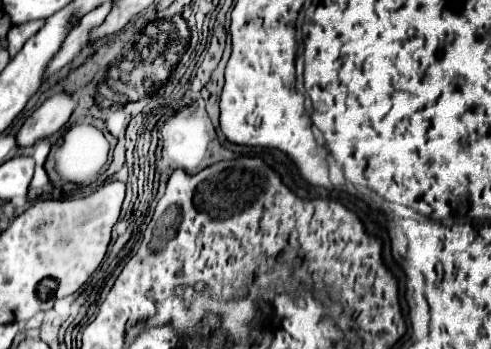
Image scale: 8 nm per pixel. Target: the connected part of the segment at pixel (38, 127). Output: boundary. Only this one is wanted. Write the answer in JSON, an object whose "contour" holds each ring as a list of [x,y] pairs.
{"contour":[[[67,91],[55,93],[25,121],[25,125],[17,133],[17,145],[29,147],[39,139],[57,133],[69,121],[73,109],[75,109],[73,93]]]}

